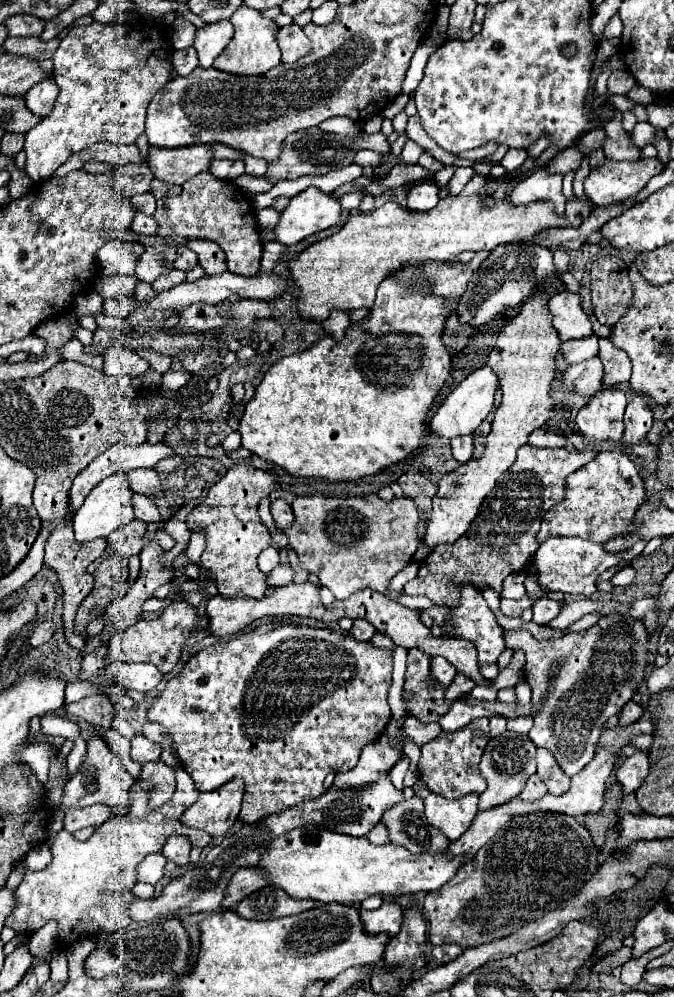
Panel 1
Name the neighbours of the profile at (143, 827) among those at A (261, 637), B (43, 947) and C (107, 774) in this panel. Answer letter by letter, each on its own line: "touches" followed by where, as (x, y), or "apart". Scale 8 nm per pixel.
A: touches (191, 778)
B: touches (56, 931)
C: touches (130, 792)

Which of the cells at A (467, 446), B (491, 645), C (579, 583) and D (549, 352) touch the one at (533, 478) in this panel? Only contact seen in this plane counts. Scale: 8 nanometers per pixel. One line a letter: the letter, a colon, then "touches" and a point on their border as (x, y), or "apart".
A: apart
B: touches (460, 592)
C: touches (535, 553)
D: touches (481, 502)

